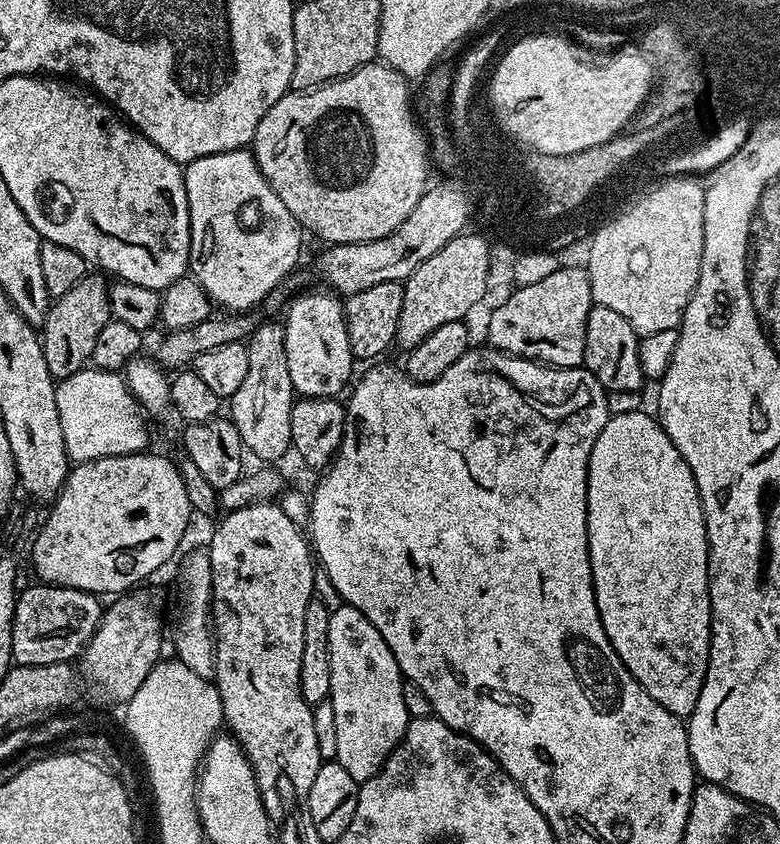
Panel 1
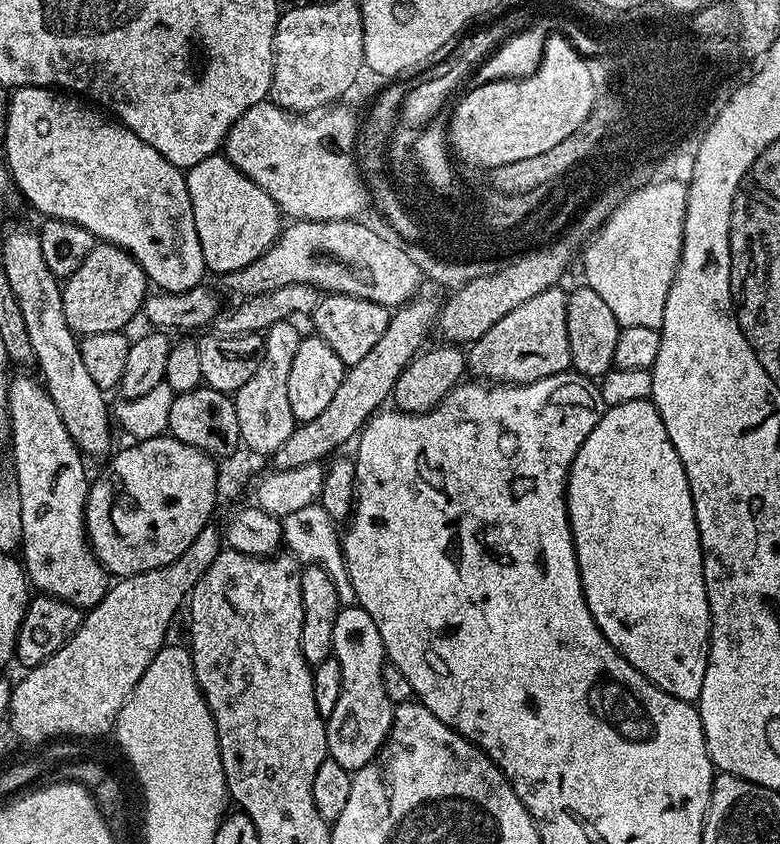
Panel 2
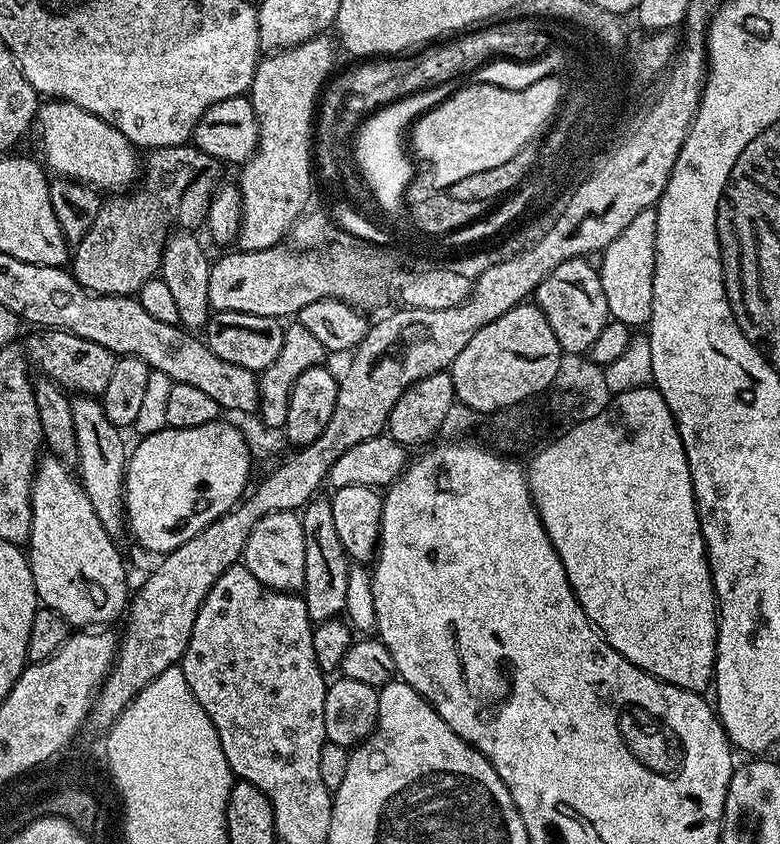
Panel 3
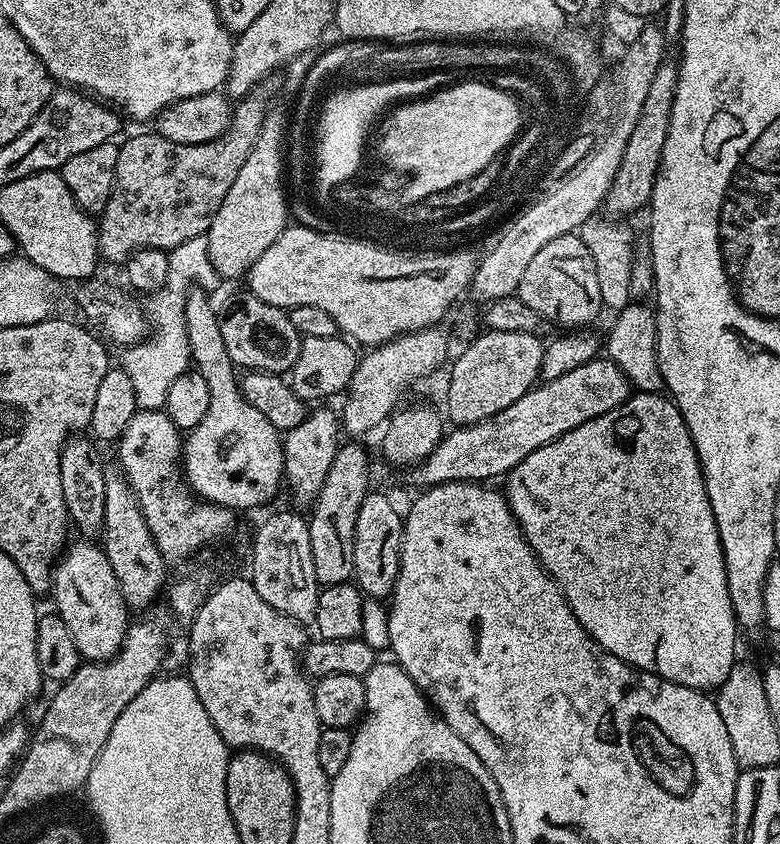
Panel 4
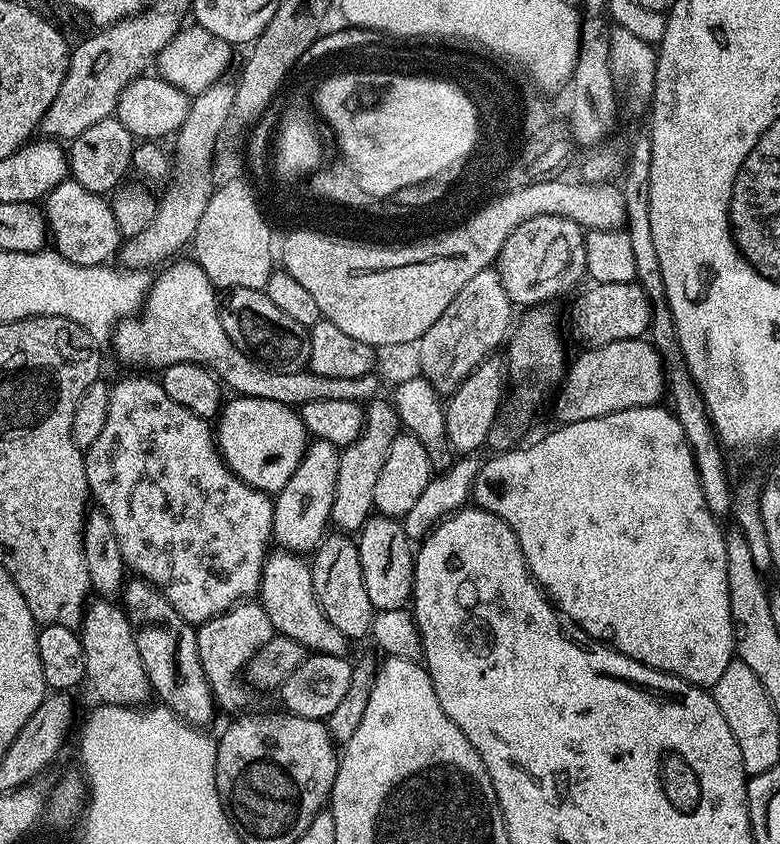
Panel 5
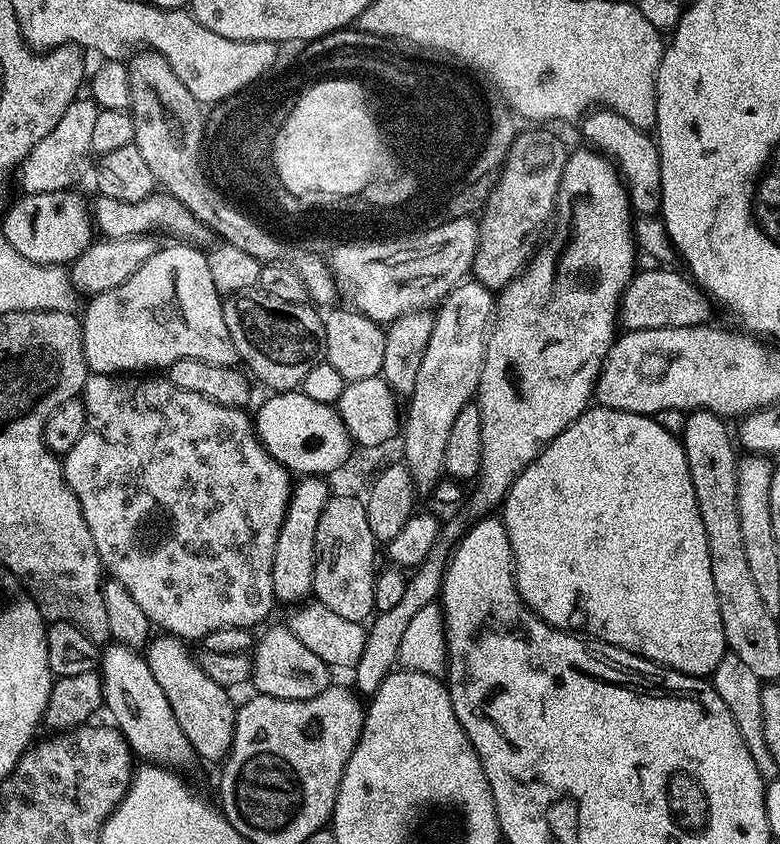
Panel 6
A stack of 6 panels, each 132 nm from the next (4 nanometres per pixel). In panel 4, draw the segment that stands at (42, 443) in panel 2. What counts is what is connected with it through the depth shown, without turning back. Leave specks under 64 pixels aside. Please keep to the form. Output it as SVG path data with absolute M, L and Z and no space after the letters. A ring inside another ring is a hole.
M76 538L67 545L52 569L50 596L56 599L55 615L60 616L74 634L74 646L80 648L81 657L99 662L120 651L120 642L128 633L130 609L122 598L122 590L118 590L118 578L114 578L114 570L99 543Z

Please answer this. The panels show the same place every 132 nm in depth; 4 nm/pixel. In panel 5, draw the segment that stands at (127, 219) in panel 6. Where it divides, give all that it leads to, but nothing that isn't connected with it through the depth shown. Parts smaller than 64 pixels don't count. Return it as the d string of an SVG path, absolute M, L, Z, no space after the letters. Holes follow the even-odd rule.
M73 178L63 180L48 192L42 201L42 211L48 221L51 243L62 258L78 266L98 266L108 264L111 256L113 259L119 253L122 237L111 203L103 195L86 190Z

